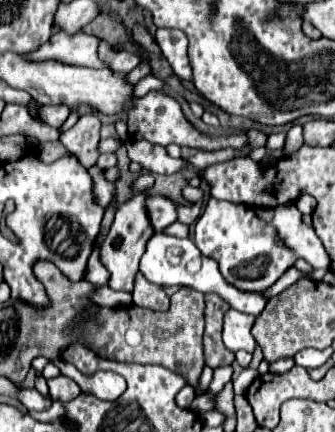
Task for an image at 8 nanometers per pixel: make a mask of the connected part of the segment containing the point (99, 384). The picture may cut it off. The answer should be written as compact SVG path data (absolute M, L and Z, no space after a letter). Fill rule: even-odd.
M53 358L53 364L69 378L73 378L83 392L95 394L100 400L117 400L125 390L125 380L115 372L97 372L93 376L81 374L75 366L65 362L63 358Z

